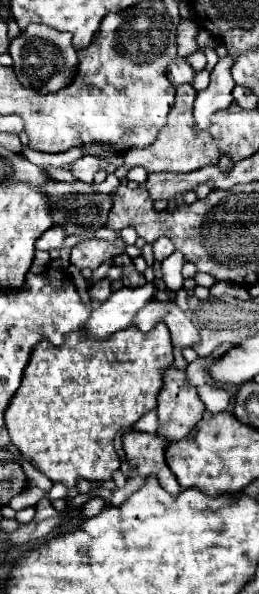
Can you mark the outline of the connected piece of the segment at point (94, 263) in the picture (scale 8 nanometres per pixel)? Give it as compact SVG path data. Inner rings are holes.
M93 239L93 241L85 241L85 243L77 243L73 249L71 249L71 257L69 261L79 267L79 269L97 269L103 261L109 261L117 255L125 253L125 243L123 241L117 241L117 243L107 243L107 241L99 241L99 239Z

